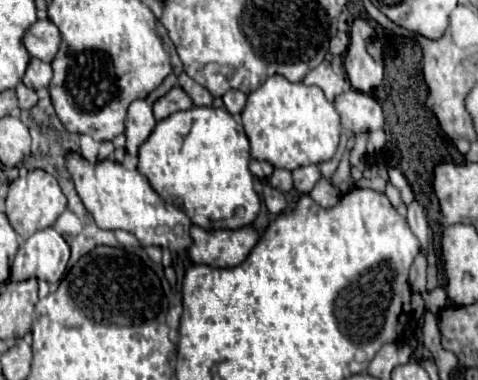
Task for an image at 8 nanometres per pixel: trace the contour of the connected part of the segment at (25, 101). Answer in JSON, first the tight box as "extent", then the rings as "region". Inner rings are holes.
{"extent":[16,83,38,109],"region":[[[20,83],[20,85],[16,87],[16,95],[18,95],[20,109],[30,109],[30,107],[34,107],[34,105],[36,105],[36,101],[38,101],[36,91],[34,91],[34,89],[30,89],[30,87],[26,87],[24,83]]]}

